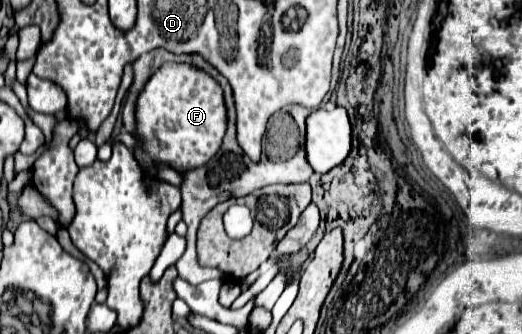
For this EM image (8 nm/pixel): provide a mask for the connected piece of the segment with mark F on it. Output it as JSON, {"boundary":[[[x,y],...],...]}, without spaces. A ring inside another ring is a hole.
{"boundary":[[[164,63],[164,67],[158,67],[154,75],[146,81],[142,91],[136,99],[136,131],[134,131],[134,157],[138,165],[144,169],[144,173],[150,179],[158,179],[156,167],[166,165],[178,173],[190,171],[192,167],[206,165],[222,147],[222,139],[228,129],[228,111],[224,103],[224,91],[220,83],[206,73],[204,69],[190,65],[190,63]]]}

